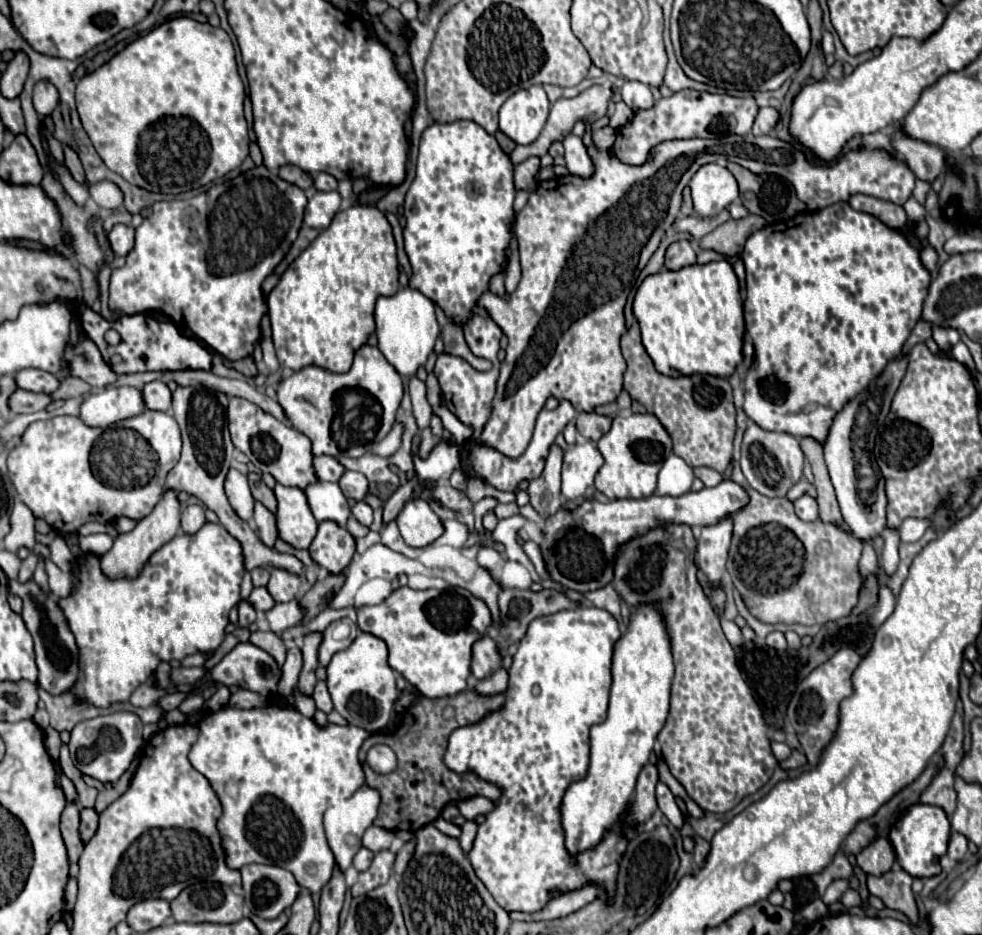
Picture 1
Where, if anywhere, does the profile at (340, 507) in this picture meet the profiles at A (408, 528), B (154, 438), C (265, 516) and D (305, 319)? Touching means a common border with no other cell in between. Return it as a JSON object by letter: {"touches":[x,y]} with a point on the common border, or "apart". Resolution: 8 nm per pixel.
{"A":"apart","B":"apart","C":"apart","D":"apart"}

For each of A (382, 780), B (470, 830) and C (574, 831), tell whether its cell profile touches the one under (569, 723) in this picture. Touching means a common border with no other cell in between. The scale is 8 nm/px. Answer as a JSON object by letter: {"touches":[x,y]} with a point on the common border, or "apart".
{"A":{"touches":[472,771]},"B":{"touches":[473,838]},"C":{"touches":[588,765]}}

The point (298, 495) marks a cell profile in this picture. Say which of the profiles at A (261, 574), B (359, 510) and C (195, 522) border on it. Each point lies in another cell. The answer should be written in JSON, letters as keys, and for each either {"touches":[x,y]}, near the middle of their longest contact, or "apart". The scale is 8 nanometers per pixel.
{"A":"apart","B":"apart","C":"apart"}

